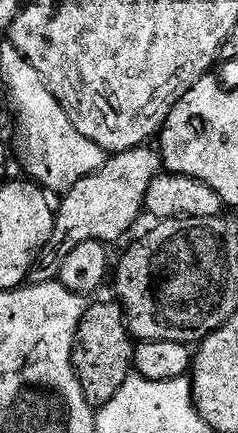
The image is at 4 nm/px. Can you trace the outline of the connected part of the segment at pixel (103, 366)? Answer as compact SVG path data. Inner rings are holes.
M118 300L99 301L88 304L83 322L75 336L73 347L73 367L81 387L85 391L85 399L93 407L102 407L121 391L121 387L132 376L135 364L136 342L127 330L127 318L123 316L123 307Z

